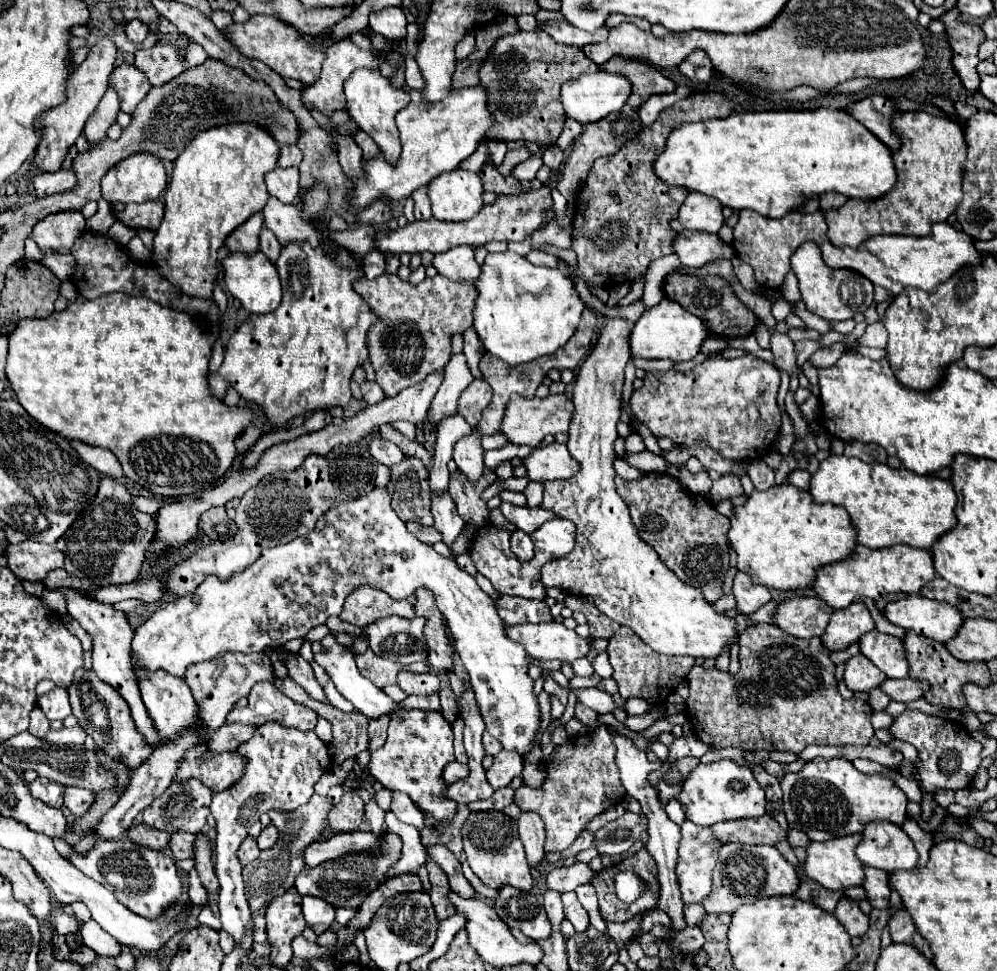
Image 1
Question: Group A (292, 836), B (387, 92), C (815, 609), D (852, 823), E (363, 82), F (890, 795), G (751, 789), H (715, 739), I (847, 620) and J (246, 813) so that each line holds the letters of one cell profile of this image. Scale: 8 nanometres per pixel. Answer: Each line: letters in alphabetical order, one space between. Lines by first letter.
A
B E
C
D F
G
H
I
J

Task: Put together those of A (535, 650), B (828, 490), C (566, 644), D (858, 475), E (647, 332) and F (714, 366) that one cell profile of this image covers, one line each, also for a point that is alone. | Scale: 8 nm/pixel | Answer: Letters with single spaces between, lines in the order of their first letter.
A C
B D
E
F

